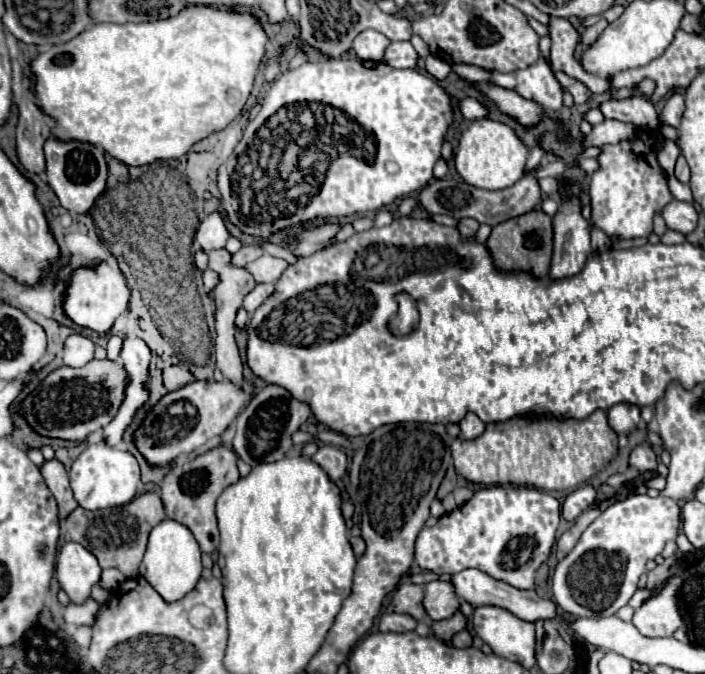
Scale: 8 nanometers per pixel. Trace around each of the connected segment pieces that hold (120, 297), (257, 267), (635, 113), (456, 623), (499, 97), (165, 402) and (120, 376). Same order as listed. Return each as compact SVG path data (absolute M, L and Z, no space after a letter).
M100 263L96 269L82 267L74 271L62 308L74 323L88 327L96 333L106 333L114 325L116 317L126 309L128 297L130 291L126 289L120 271L112 269L108 263Z
M266 253L266 255L258 257L256 261L248 263L244 269L256 279L256 283L276 283L286 267L288 267L286 261L276 259Z
M642 95L602 101L600 111L606 119L634 123L636 127L642 127L642 129L658 129L660 127L660 119L658 119L654 105Z
M458 611L454 613L454 617L450 619L442 619L442 621L432 621L430 629L432 629L432 635L444 643L448 643L458 631L462 631L466 627L466 619L464 615Z
M476 85L476 87L482 89L492 101L496 101L506 115L514 117L522 125L536 125L542 117L544 109L540 105L534 105L534 101L526 101L518 97L518 93L514 91L498 89L496 85Z
M194 381L178 391L166 393L148 413L146 421L134 431L136 449L152 467L166 467L182 453L192 453L210 439L220 437L240 407L250 401L250 395L230 381Z
M104 359L90 361L84 367L60 367L52 371L24 401L20 411L28 419L28 423L46 437L60 437L68 441L84 441L90 433L108 425L122 401L128 385L128 373L122 363Z

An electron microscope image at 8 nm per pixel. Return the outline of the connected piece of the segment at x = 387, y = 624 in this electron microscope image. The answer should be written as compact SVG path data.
M388 613L380 617L380 631L394 631L394 633L404 633L404 631L414 631L416 629L416 619L410 615L402 613Z

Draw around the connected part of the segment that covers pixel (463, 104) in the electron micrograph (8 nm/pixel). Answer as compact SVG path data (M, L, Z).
M462 99L460 100L460 113L466 117L468 121L474 119L482 119L488 115L488 109L484 103L480 103L478 99Z

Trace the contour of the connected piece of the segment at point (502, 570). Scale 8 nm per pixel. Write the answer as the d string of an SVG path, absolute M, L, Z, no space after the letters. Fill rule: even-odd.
M494 485L478 489L468 503L444 513L434 527L424 527L416 539L416 563L436 575L446 571L462 571L466 567L476 567L494 579L530 579L534 585L536 569L550 557L556 529L560 521L560 503L546 491L534 487L514 487L514 485Z

